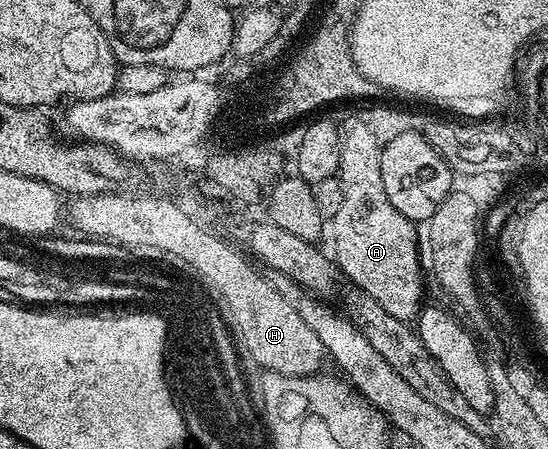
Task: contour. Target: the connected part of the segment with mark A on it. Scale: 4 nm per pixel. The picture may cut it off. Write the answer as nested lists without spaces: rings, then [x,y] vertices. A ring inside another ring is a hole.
[[[348,120],[342,124],[338,177],[344,197],[338,214],[330,219],[334,261],[355,287],[374,298],[388,314],[412,322],[426,300],[426,280],[420,277],[422,248],[416,245],[417,225],[403,217],[386,196],[380,149],[362,121]]]

